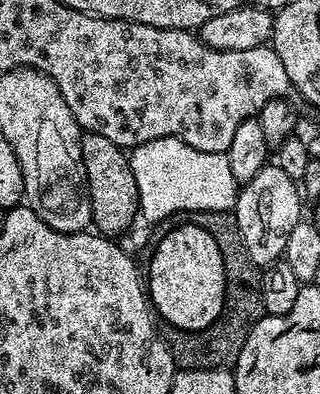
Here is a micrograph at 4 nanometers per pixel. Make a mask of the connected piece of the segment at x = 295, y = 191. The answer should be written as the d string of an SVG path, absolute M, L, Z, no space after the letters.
M276 165L259 169L259 173L255 173L255 177L238 190L235 208L237 228L239 233L243 233L251 261L255 261L258 267L264 269L284 256L291 229L295 229L295 225L303 219L301 199L303 195L298 180L287 177L287 173Z

